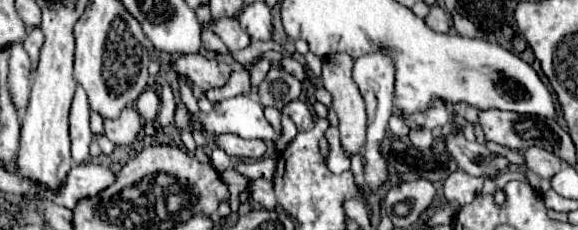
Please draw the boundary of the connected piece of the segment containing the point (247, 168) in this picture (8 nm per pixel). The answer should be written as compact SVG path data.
M265 156L263 162L257 160L257 162L237 162L233 166L235 172L243 174L243 176L249 176L249 178L265 178L265 180L273 180L273 174L275 174L275 158L269 158Z

